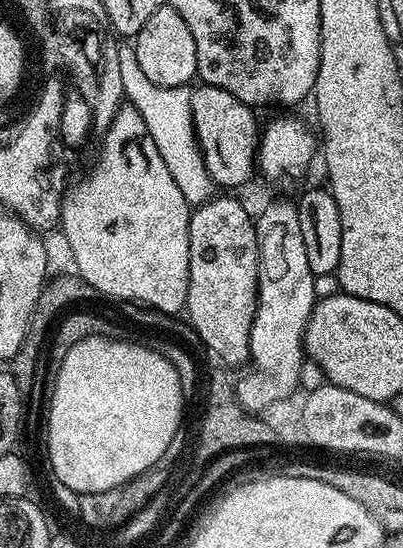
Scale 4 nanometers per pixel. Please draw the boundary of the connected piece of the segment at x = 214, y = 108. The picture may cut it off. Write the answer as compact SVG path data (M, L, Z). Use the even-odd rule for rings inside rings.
M198 83L192 89L193 125L197 135L197 144L203 154L203 162L207 166L207 174L211 174L214 185L221 190L237 190L252 178L257 168L257 145L259 143L258 113L248 104L239 102L235 94L227 94L227 90L219 90L219 86Z

